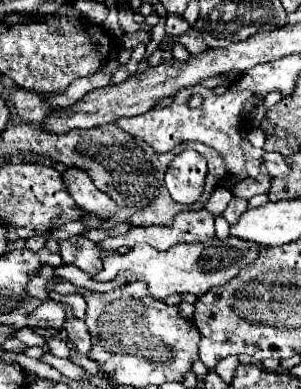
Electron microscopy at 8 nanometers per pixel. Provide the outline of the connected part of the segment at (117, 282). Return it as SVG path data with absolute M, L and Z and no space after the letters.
M61 265L61 269L57 269L57 273L59 273L61 277L65 277L65 281L73 283L75 287L83 287L83 289L91 289L91 291L96 292L113 291L113 289L121 287L127 283L127 281L120 277L107 283L93 281L89 273L81 271L81 269L75 267L75 265L65 265L65 267Z

